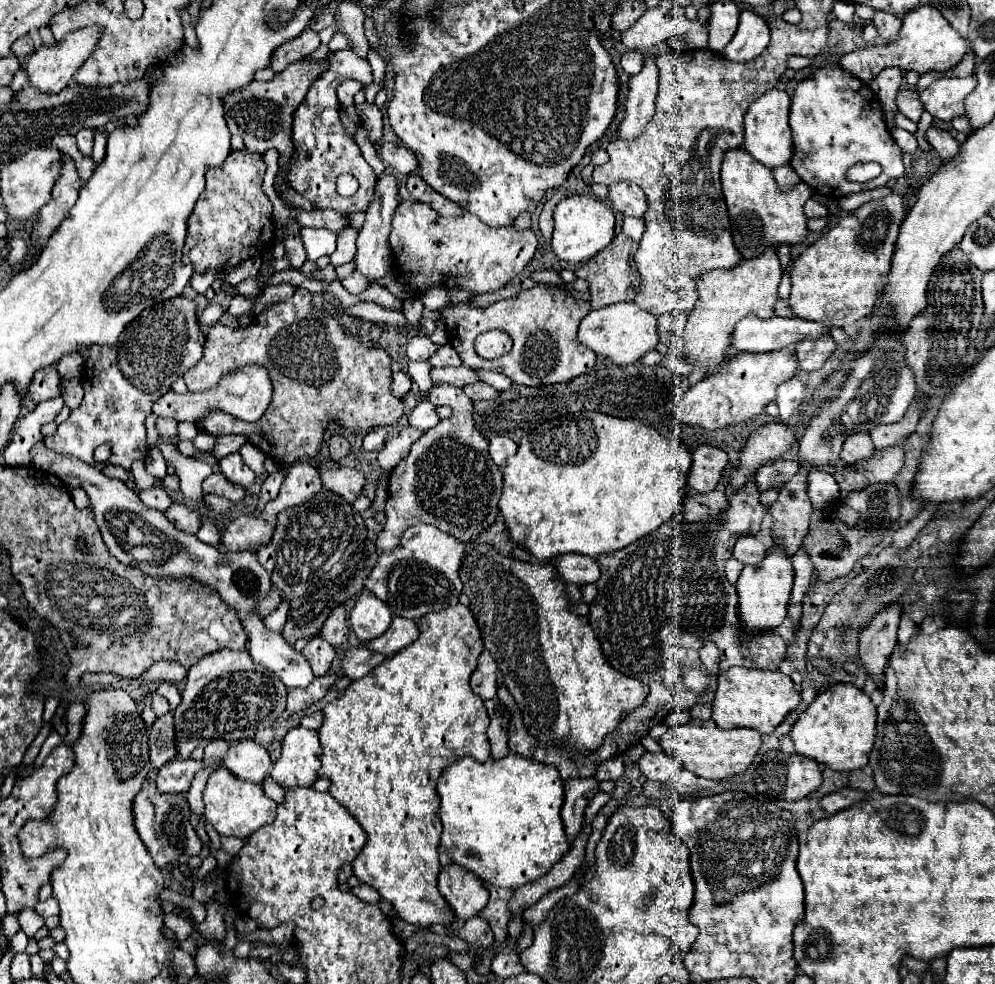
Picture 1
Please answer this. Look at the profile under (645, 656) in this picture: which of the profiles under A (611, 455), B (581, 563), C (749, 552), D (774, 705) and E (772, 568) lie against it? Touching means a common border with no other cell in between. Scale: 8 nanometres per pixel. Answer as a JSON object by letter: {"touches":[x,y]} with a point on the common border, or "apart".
{"A":{"touches":[640,537]},"B":{"touches":[599,569]},"C":{"touches":[737,540]},"D":{"touches":[751,668]},"E":{"touches":[740,619]}}

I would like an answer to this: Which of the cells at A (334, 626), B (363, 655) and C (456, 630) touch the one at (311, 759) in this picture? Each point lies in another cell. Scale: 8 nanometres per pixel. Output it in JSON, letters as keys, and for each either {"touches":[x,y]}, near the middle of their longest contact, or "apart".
{"A":"apart","B":"apart","C":{"touches":[320,753]}}

